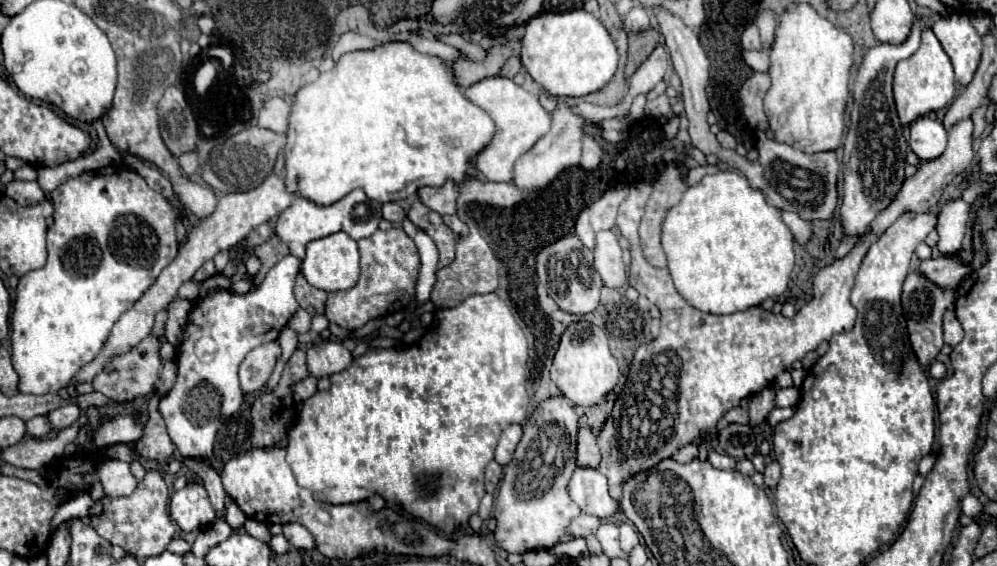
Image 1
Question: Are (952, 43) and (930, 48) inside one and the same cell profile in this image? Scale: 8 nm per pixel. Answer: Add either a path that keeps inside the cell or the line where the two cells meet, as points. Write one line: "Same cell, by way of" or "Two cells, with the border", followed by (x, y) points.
Two cells, with the border (931, 28), (936, 38), (940, 41), (944, 52), (950, 57), (959, 88)

